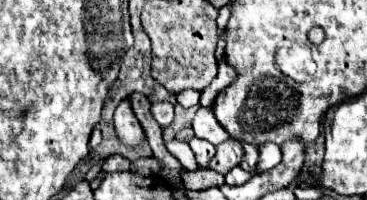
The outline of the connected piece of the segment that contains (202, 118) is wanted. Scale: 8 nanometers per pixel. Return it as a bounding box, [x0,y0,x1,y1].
[192,106,228,146]

